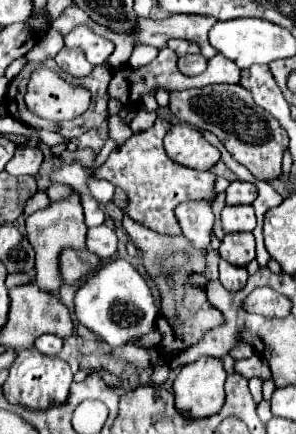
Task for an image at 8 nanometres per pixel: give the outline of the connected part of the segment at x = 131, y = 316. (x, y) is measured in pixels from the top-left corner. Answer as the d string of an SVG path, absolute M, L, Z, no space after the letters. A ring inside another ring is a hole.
M111 260L101 264L99 270L95 270L91 276L85 276L75 292L77 322L89 328L109 346L123 346L131 338L141 336L143 332L151 332L155 328L157 314L159 308L143 276L125 260Z

